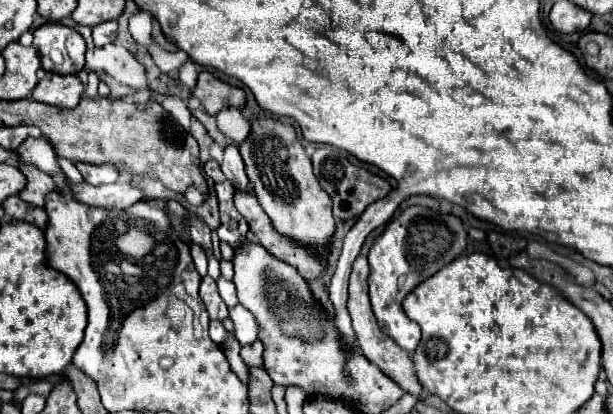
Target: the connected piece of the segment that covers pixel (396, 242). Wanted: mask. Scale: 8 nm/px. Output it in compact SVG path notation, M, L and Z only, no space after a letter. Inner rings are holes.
M422 205L406 207L396 217L392 217L384 233L380 233L374 245L370 247L368 289L370 289L372 311L378 319L380 329L386 335L390 335L410 355L414 355L416 345L420 341L420 327L418 323L406 317L402 309L404 297L422 281L438 273L444 265L452 263L452 259L462 255L466 247L468 247L468 231L460 217L434 211Z

